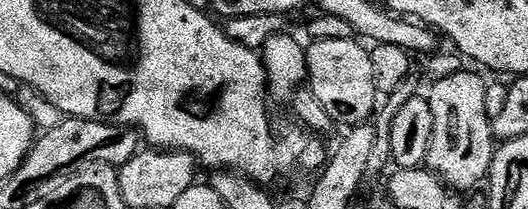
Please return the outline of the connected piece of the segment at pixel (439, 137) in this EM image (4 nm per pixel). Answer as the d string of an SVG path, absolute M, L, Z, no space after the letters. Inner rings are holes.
M466 69L451 77L436 80L433 88L427 92L431 105L433 128L431 145L425 158L428 170L440 177L446 187L458 193L466 193L472 187L486 182L495 154L493 125L487 113L485 100L486 80L476 75L478 72Z

